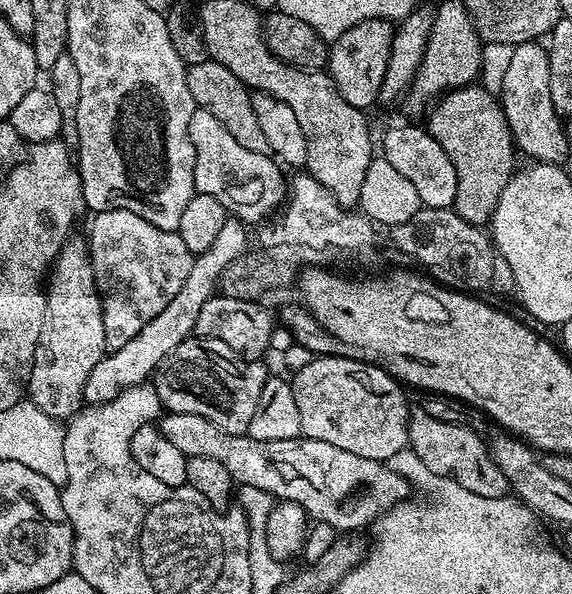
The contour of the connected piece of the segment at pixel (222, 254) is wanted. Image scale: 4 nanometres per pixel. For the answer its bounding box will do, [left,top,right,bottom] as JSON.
[83,215,250,405]

